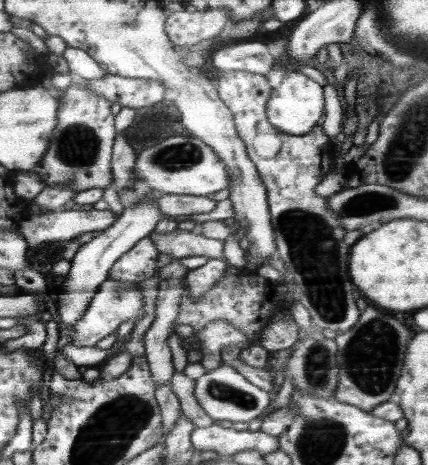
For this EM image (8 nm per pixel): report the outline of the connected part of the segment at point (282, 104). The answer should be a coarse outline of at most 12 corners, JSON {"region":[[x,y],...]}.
{"region":[[286,72],[272,88],[269,123],[305,135],[324,114],[321,84]]}

